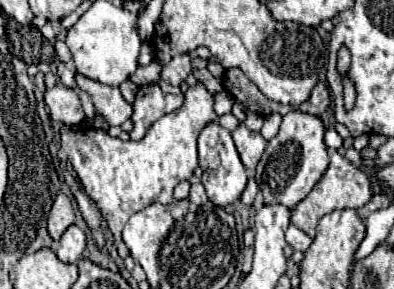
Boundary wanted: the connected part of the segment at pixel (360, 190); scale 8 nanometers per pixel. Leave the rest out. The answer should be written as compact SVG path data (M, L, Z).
M329 148L329 168L323 174L323 178L317 182L317 186L307 194L305 200L301 200L297 204L297 210L291 212L291 224L295 224L299 230L303 230L307 236L315 236L315 226L317 222L333 212L333 210L345 210L345 208L361 208L365 206L373 192L371 192L371 180L367 176L367 172L363 172L361 168L353 166L351 162L347 162L347 158L343 158L337 150Z

